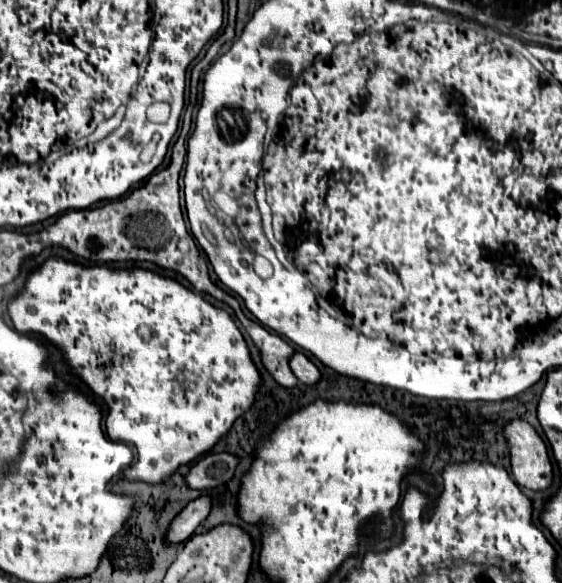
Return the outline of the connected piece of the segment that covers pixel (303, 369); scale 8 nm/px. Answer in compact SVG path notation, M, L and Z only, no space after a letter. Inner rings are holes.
M296 351L290 357L290 369L296 375L296 379L304 385L314 385L320 379L320 371L316 369L316 365L300 351Z

